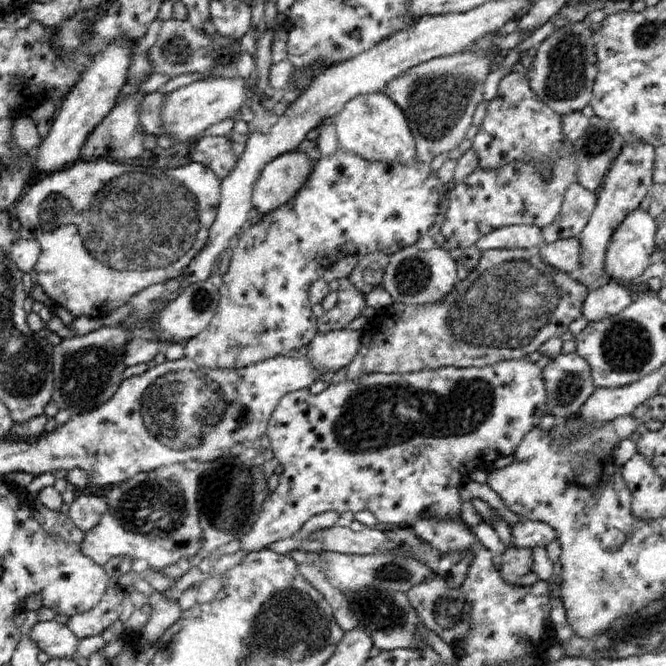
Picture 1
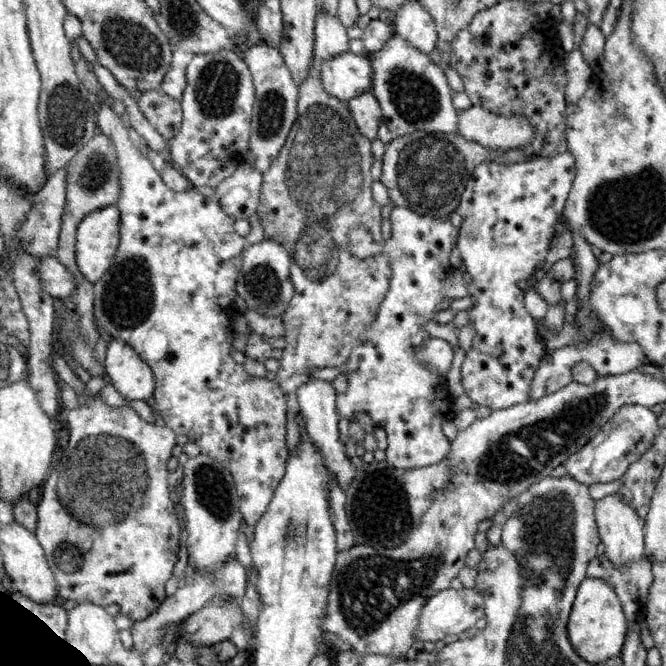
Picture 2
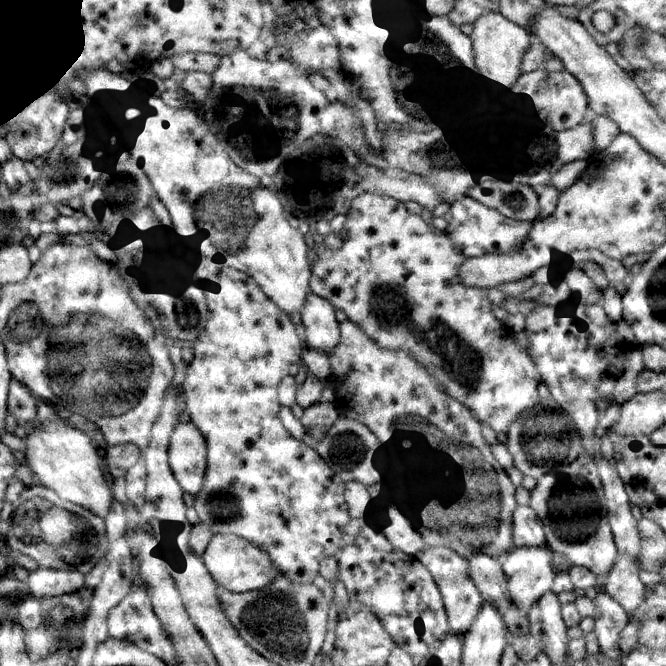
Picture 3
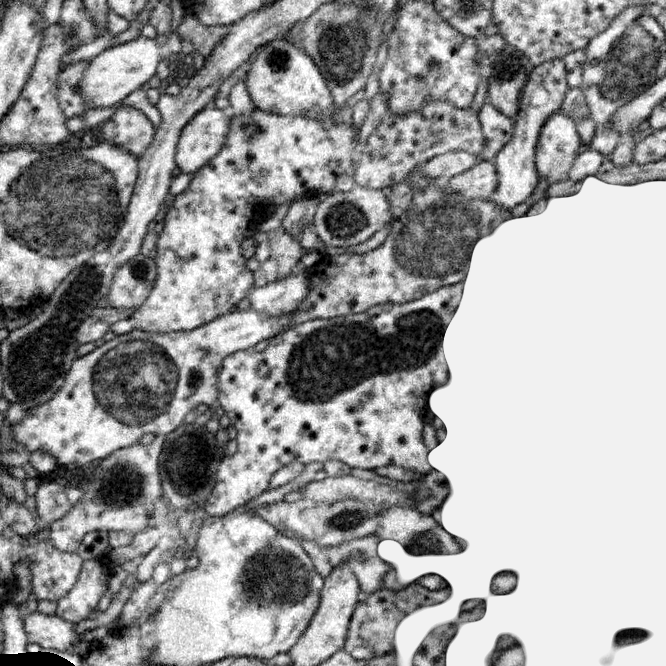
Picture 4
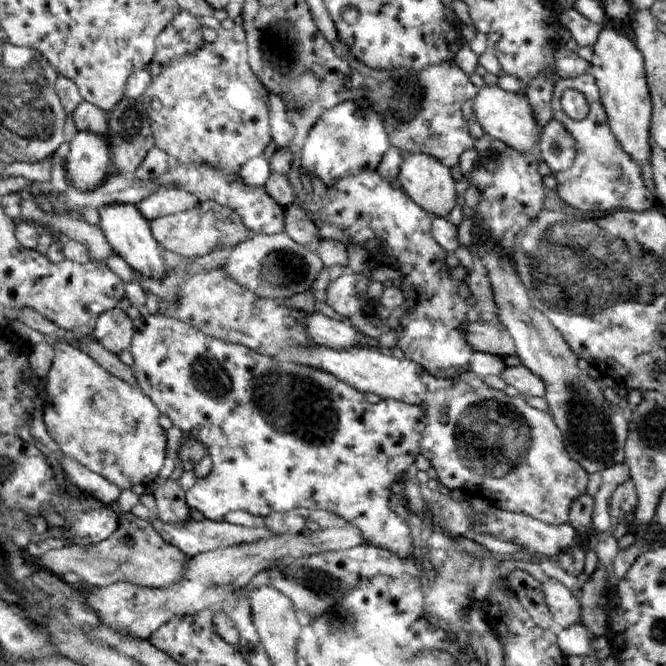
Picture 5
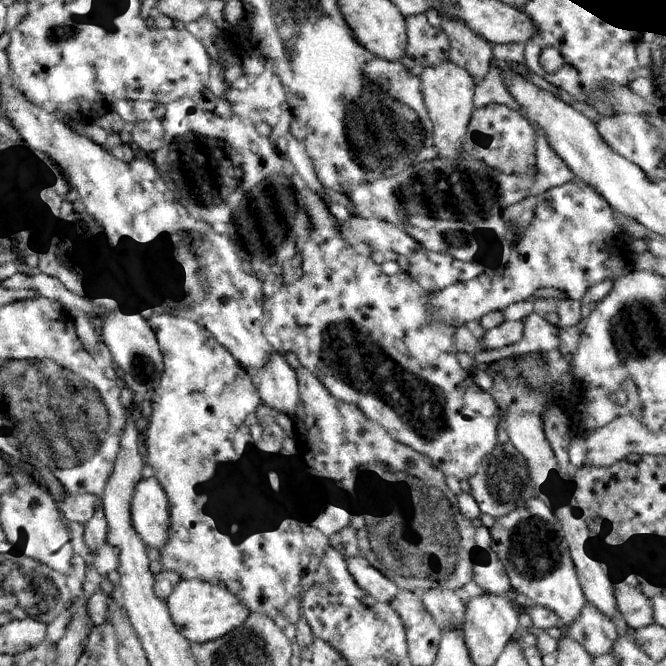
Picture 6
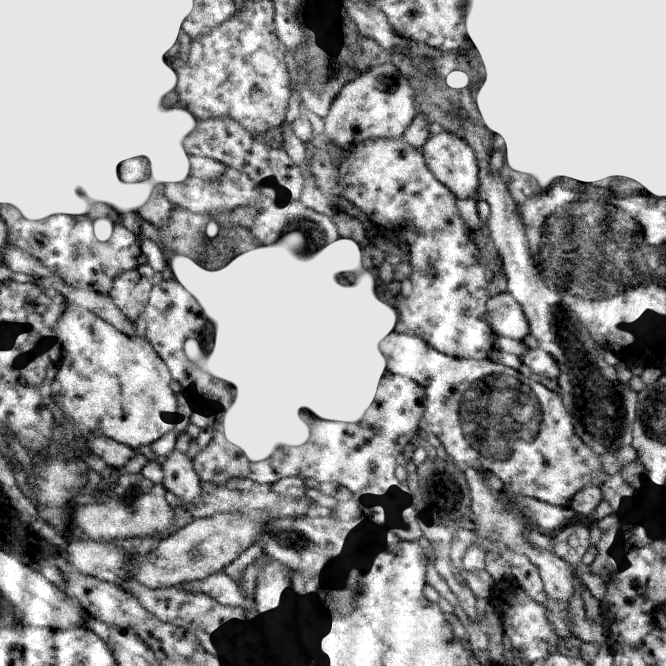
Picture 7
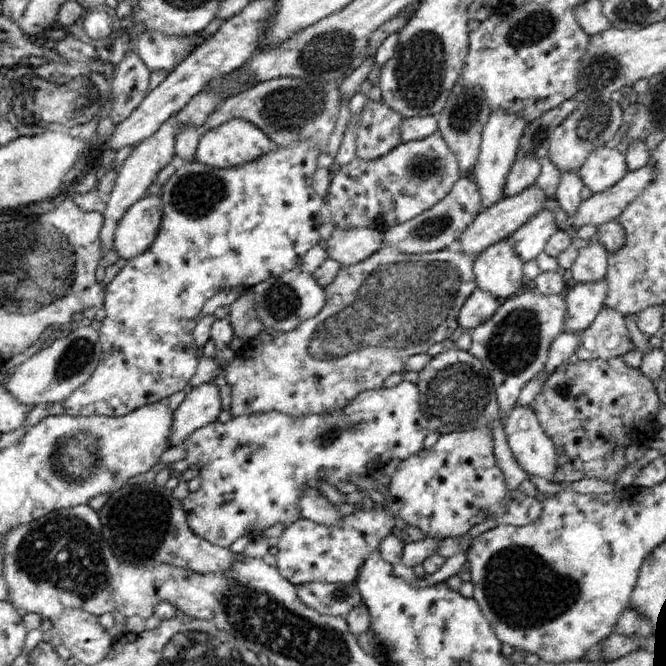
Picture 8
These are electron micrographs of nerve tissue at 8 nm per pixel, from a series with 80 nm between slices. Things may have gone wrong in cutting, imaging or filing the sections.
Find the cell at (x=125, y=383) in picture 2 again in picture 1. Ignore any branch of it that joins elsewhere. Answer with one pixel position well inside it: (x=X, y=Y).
(x=281, y=181)

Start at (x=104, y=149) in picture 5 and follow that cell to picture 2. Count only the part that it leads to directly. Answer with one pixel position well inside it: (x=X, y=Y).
(x=348, y=76)

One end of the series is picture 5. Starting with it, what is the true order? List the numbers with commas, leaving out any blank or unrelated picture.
5, 7, 4, 1, 6, 3, 8, 2

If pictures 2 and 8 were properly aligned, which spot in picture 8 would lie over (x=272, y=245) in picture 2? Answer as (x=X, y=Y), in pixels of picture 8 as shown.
(x=313, y=295)

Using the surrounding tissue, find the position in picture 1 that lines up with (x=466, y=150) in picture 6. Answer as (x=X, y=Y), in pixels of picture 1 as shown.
(x=366, y=655)

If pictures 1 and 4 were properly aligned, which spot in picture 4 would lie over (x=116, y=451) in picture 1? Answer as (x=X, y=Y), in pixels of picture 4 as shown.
(x=73, y=434)

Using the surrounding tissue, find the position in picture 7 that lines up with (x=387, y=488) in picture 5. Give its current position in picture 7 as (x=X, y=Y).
(x=391, y=461)

